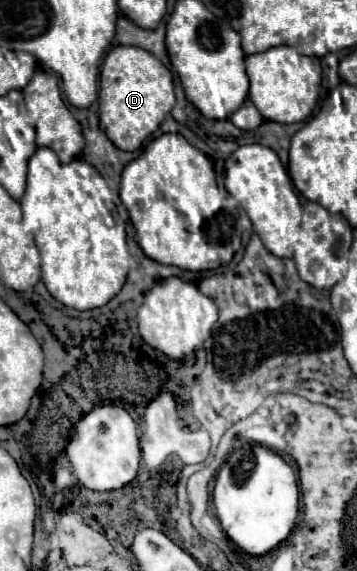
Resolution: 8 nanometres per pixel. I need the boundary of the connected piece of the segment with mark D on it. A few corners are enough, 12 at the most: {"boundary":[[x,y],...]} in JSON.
{"boundary":[[114,45],[99,79],[100,129],[136,151],[176,103],[152,53]]}

